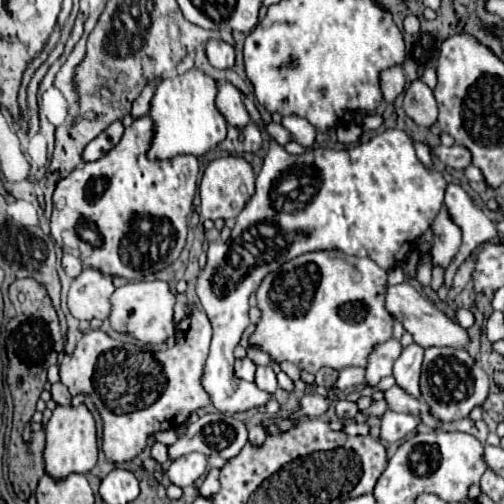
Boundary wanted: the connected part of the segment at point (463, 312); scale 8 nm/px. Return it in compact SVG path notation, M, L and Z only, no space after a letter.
M463 306L455 308L455 320L457 320L463 328L471 328L471 326L475 324L475 316L471 314L471 310L467 310L467 308L463 308Z

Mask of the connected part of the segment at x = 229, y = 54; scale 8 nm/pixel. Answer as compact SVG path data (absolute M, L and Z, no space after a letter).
M209 40L205 46L211 66L215 68L233 68L235 66L235 48L223 40Z

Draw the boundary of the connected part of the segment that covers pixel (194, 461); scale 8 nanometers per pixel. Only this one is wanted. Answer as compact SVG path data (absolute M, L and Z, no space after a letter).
M193 452L187 456L181 456L171 462L167 476L175 486L191 486L195 480L199 480L207 470L207 456L201 452Z

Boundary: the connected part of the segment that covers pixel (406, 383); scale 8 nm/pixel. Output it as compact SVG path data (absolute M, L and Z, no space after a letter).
M413 342L403 350L403 354L397 358L393 366L393 376L397 384L403 390L407 390L411 396L419 396L419 376L421 376L423 352L425 350Z

